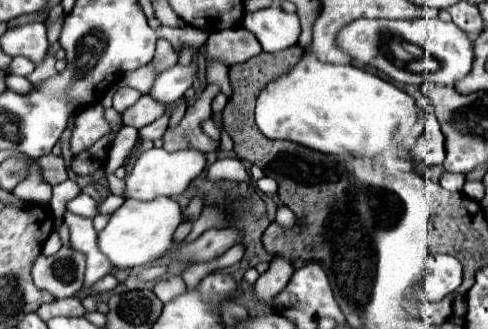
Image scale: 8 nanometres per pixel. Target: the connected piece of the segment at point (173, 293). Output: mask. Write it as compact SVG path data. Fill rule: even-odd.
M174 276L174 278L170 278L170 280L157 282L154 286L153 292L163 304L166 304L172 300L172 298L178 296L178 294L182 294L184 290L186 290L184 280L182 280L180 276Z

